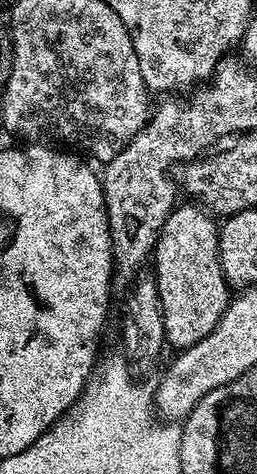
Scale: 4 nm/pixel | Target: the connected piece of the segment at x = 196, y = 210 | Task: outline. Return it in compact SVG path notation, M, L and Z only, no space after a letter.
M177 204L156 244L154 276L164 312L164 340L173 350L188 349L206 339L220 322L230 300L230 286L220 262L218 225L199 204Z

